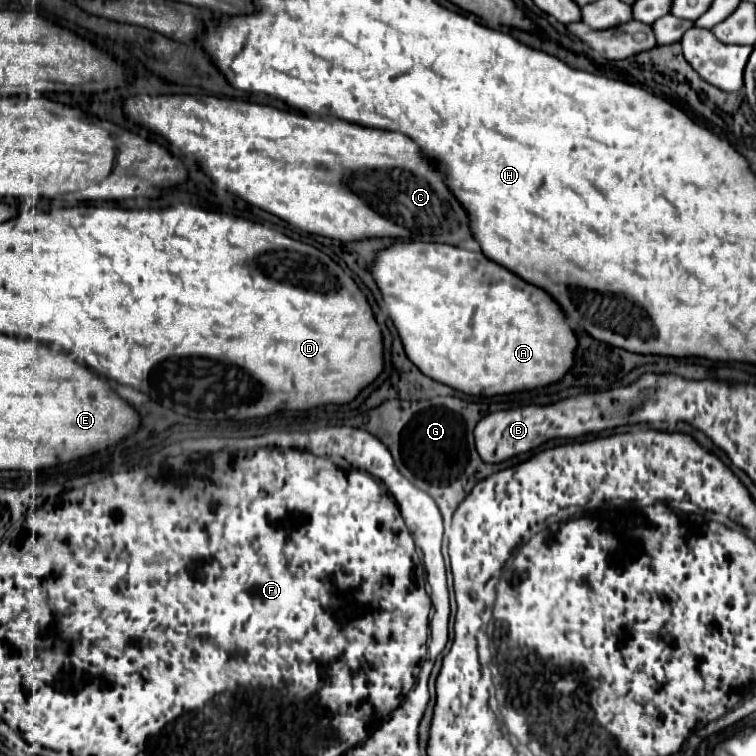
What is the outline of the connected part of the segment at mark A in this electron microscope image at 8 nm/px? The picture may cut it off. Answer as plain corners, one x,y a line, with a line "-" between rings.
396,241
394,245
380,249
374,255
374,263
372,263
372,279
376,281
384,303
388,305
388,317
392,319
402,347
406,351
406,357
430,379
450,385
456,391
462,391
466,395
482,395
482,397
492,397
492,395
502,395
502,393
514,393
514,391
524,391
524,389
534,389
534,387
544,387
552,381
558,381
574,363
574,349
576,349
576,335
574,331
568,327
560,307
550,299
548,293
544,293
542,289
522,281
518,275
510,273
506,267
490,261
488,257
484,257
482,253
474,253
474,251
466,251
460,247
452,247
452,245
444,245
444,243
430,243
430,241

